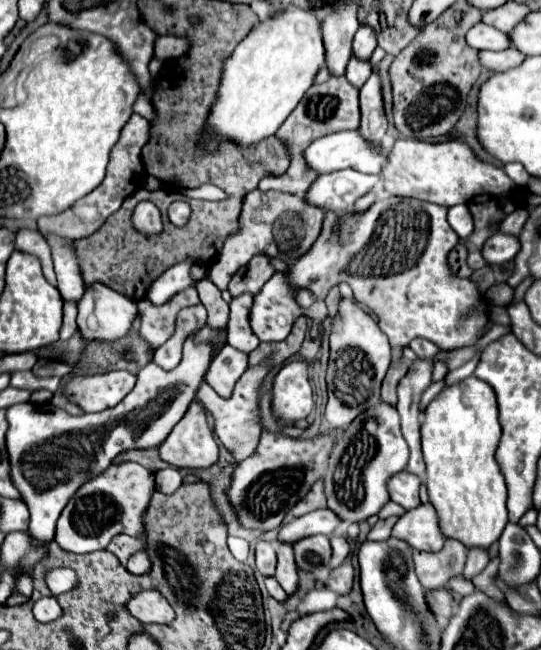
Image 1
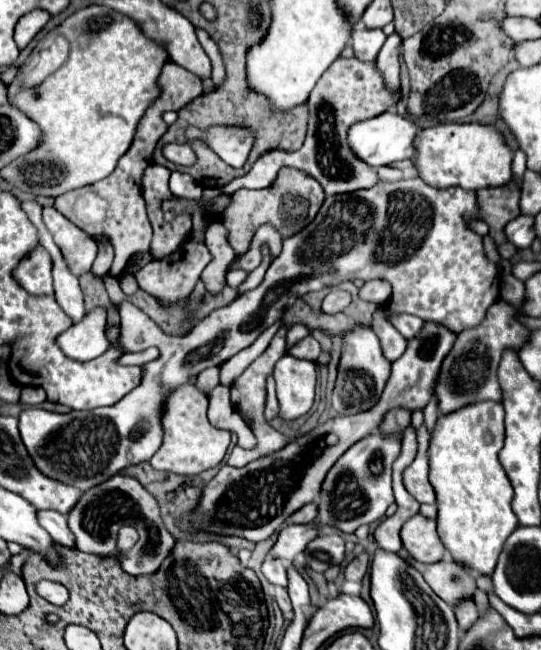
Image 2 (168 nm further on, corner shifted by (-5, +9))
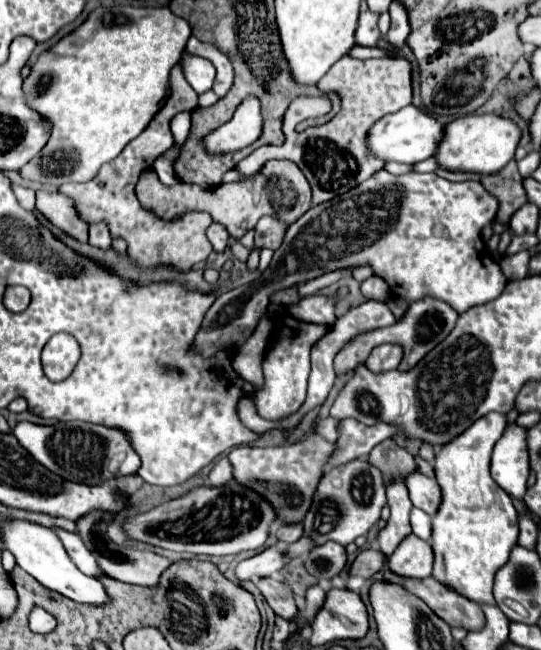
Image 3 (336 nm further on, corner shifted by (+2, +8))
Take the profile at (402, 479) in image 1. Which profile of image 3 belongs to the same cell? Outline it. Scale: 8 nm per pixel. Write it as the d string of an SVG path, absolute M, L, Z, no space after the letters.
M418 471L410 473L406 477L406 487L410 493L410 501L414 507L426 511L428 515L434 515L440 505L440 487L436 479L430 479Z

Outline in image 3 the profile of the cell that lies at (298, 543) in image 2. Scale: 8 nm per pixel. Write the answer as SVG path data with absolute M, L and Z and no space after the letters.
M276 545L264 549L262 553L244 559L238 567L236 567L236 575L238 579L252 579L252 577L268 577L274 571L282 569L288 563L288 555L284 551L280 551Z

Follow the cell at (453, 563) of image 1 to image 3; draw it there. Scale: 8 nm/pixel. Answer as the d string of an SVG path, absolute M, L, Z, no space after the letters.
M384 573L384 579L398 585L402 583L402 587L410 589L410 593L426 601L426 605L430 605L430 609L434 609L434 613L438 613L438 617L442 617L452 627L464 627L468 631L478 631L484 627L484 613L480 605L450 589L448 585L436 581L434 577L410 579Z

